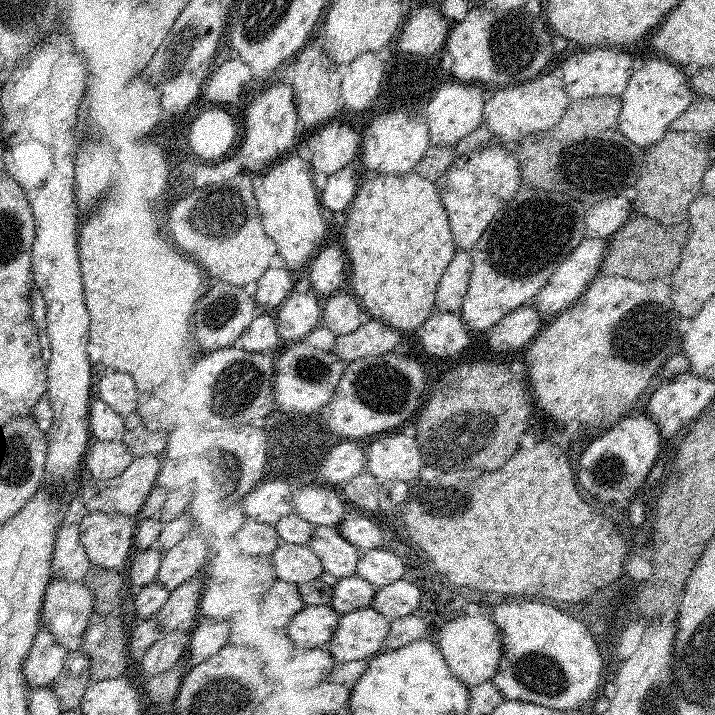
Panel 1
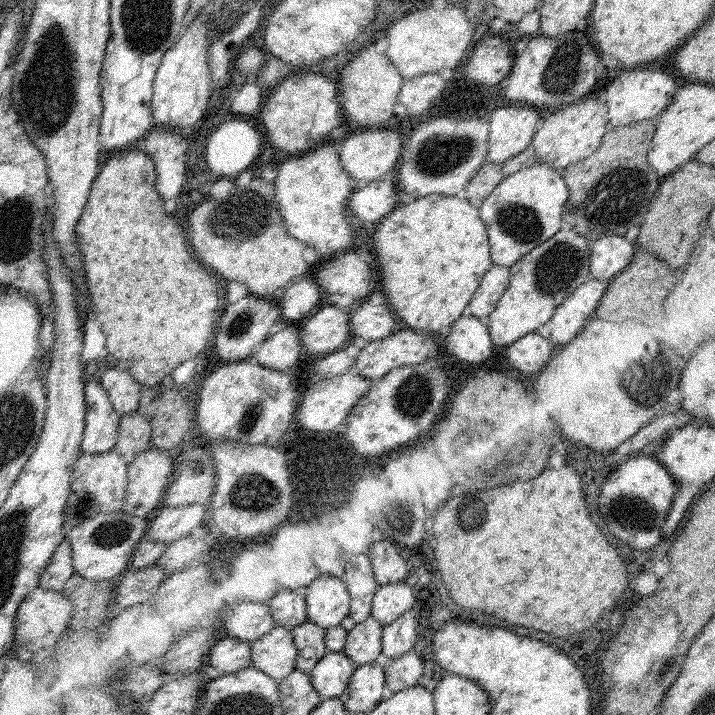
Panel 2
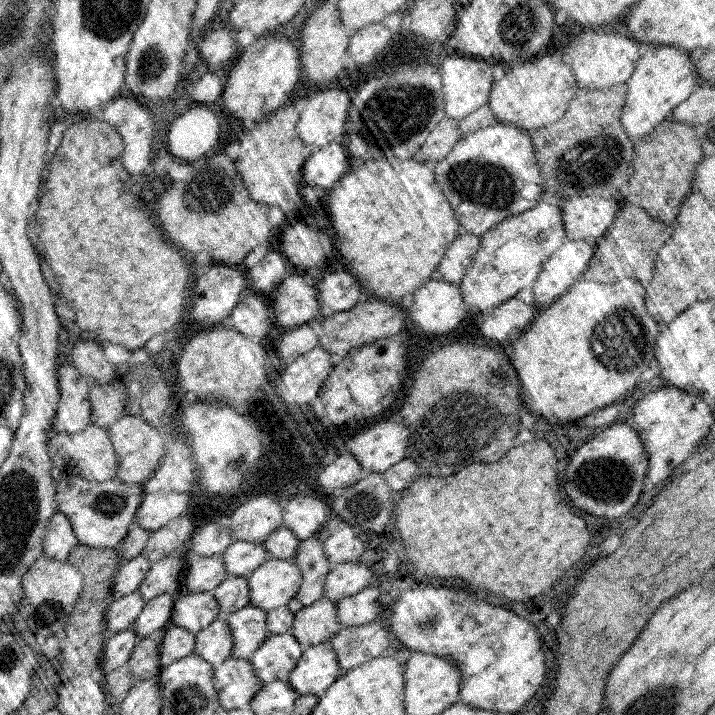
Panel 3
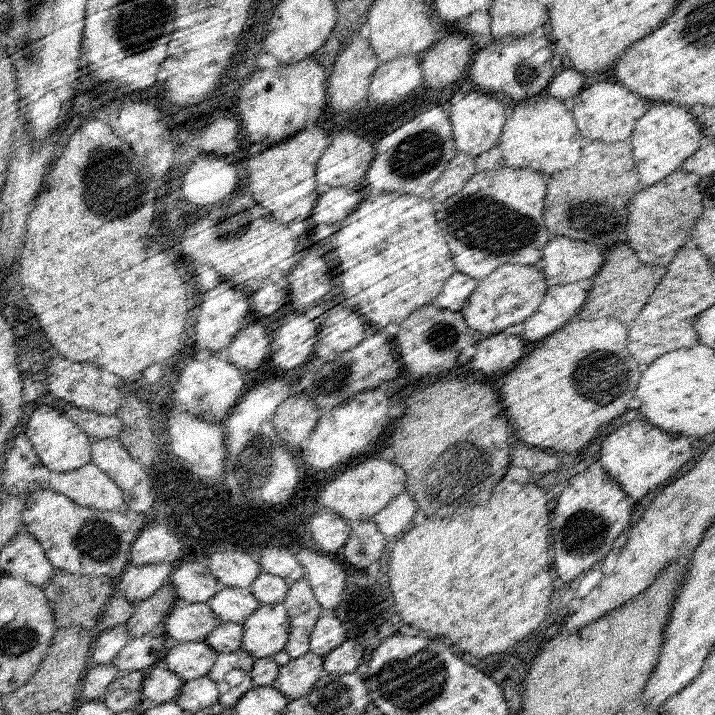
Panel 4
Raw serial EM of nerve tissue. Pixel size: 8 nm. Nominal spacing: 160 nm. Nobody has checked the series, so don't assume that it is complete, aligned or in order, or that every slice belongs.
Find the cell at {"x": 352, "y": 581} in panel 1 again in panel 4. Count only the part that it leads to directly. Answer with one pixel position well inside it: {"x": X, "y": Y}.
{"x": 295, "y": 680}

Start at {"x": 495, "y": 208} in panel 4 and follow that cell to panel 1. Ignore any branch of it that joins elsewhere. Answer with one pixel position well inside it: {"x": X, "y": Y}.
{"x": 476, "y": 187}

